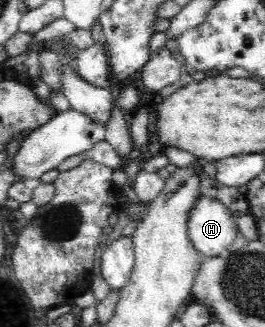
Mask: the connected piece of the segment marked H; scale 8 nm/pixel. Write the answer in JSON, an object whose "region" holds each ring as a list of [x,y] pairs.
{"region":[[[212,195],[200,197],[188,214],[188,236],[195,250],[207,258],[220,257],[238,237],[237,215]]]}

